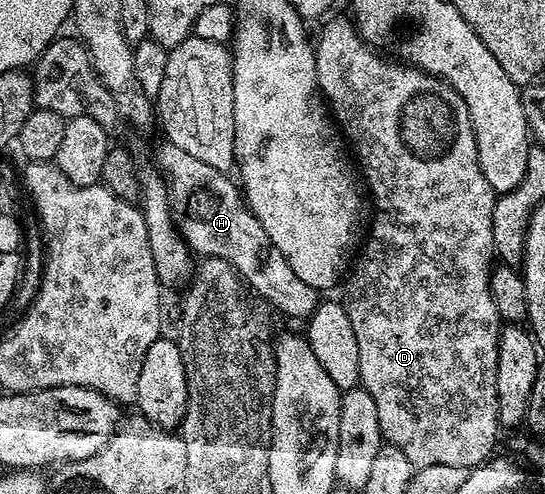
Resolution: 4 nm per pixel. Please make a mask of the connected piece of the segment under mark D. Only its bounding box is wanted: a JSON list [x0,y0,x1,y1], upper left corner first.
[315,17,503,468]

